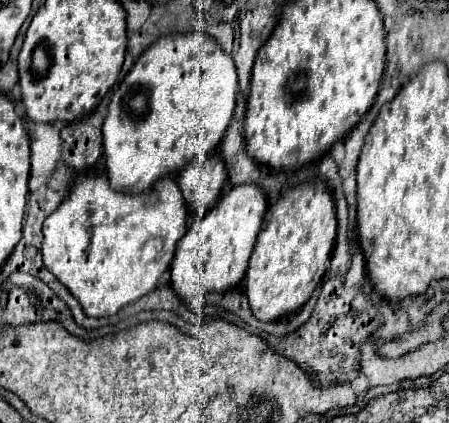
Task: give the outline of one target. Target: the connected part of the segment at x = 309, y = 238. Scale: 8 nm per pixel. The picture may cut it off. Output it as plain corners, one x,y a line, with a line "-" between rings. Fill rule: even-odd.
306,180
278,198
264,216
256,248
246,270
246,296
258,320
296,312
320,284
336,238
336,206
322,180

